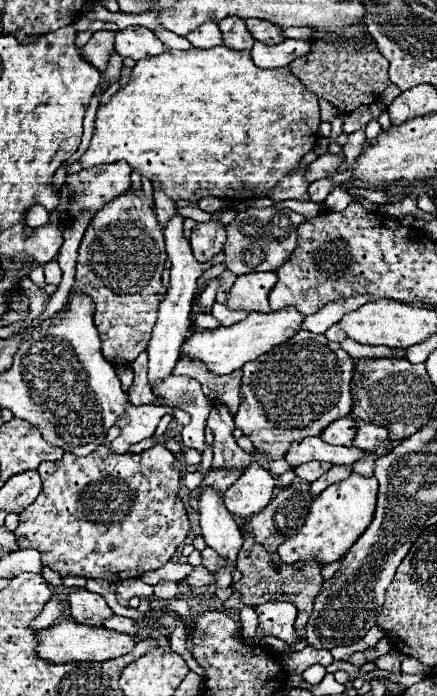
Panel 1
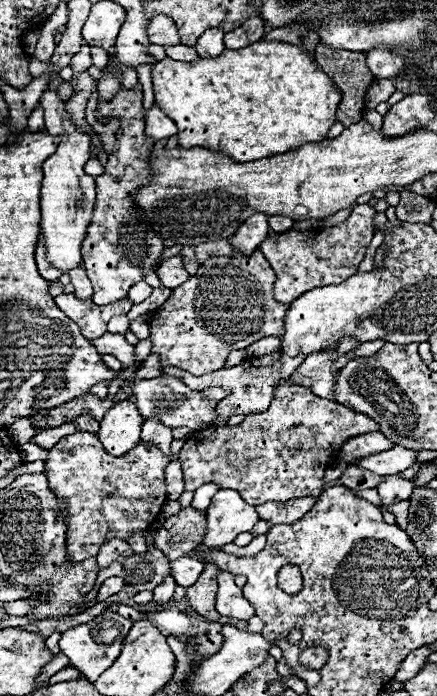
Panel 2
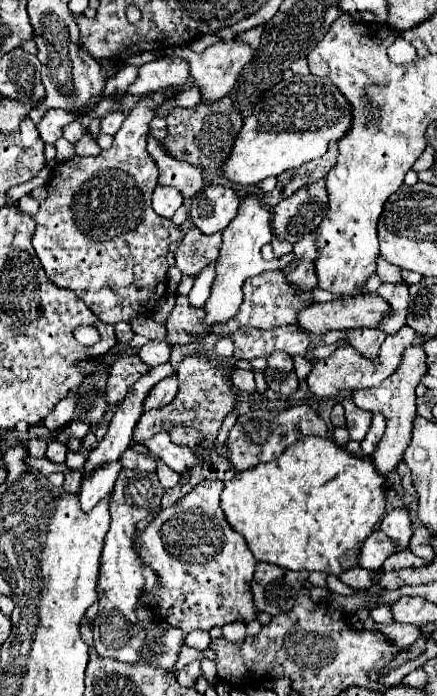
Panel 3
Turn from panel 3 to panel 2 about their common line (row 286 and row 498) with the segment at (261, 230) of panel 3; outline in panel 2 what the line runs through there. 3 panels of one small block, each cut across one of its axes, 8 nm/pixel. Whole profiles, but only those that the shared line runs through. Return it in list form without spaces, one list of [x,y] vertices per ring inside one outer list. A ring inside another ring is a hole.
[[[218,490],[206,510],[206,532],[202,544],[220,548],[236,540],[238,534],[250,532],[258,522],[254,506],[246,504],[236,490]]]

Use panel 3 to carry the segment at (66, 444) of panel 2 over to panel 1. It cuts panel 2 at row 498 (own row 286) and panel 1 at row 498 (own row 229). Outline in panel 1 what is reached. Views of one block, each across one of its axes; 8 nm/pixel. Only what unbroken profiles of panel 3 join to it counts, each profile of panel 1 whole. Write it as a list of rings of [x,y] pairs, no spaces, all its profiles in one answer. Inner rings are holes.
[[[156,444],[154,448],[148,448],[140,454],[108,454],[106,446],[100,446],[96,452],[88,454],[88,456],[74,456],[74,454],[64,454],[62,460],[58,462],[42,462],[38,466],[38,474],[42,478],[42,492],[38,494],[38,498],[20,512],[20,524],[14,530],[16,534],[16,544],[20,548],[36,548],[42,554],[42,564],[52,568],[54,572],[58,572],[60,576],[84,576],[84,578],[98,578],[98,580],[106,580],[106,582],[118,582],[124,578],[138,578],[144,572],[150,570],[158,570],[162,568],[176,552],[176,548],[184,542],[184,538],[188,536],[190,530],[190,522],[186,518],[186,510],[184,504],[178,500],[178,484],[180,484],[180,462],[174,458],[174,454],[170,450],[166,450],[162,444]]]

